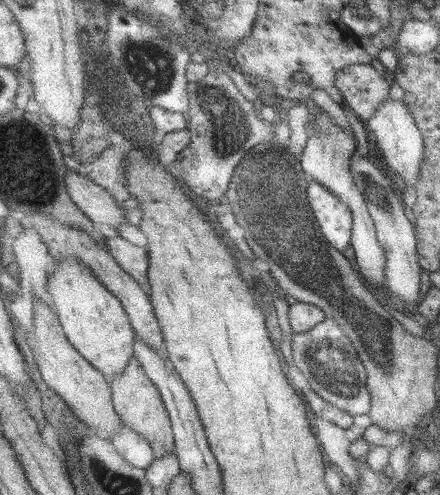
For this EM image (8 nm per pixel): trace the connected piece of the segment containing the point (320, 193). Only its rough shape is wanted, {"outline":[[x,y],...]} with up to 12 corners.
{"outline":[[315,180],[309,202],[326,240],[344,253],[351,207]]}

